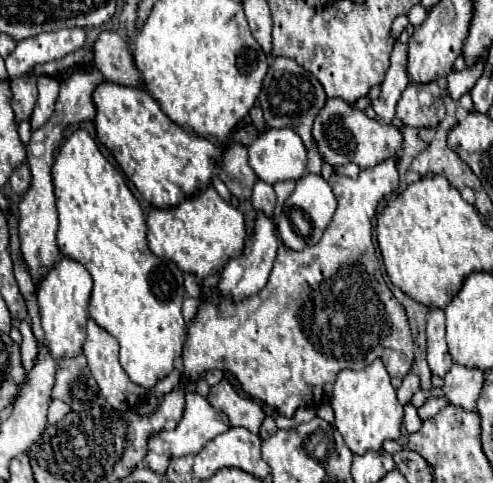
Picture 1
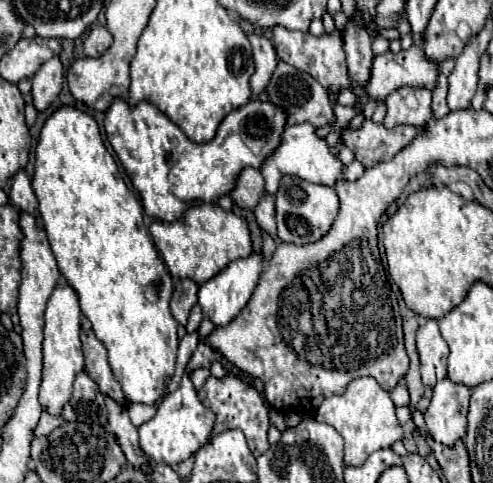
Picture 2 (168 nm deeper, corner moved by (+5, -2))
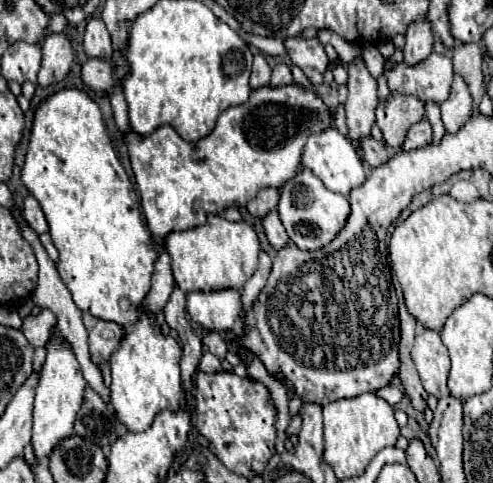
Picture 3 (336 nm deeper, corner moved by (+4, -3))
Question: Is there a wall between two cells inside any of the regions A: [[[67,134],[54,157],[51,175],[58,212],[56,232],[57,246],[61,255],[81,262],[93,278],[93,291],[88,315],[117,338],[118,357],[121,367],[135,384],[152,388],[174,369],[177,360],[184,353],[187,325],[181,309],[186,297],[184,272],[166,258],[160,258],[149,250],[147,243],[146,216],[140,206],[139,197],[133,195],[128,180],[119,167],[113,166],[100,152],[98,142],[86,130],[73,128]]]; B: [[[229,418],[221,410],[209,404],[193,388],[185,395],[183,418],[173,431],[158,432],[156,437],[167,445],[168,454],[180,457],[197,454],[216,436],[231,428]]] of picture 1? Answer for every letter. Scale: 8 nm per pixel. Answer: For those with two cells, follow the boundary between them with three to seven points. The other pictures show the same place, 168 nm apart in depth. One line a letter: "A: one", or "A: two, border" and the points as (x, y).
A: one
B: one

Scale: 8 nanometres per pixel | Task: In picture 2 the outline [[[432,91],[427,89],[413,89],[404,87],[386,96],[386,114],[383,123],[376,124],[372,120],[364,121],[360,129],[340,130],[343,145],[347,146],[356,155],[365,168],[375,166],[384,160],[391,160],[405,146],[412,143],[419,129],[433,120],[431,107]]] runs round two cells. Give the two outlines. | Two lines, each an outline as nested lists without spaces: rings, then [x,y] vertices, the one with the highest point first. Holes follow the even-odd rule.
[[[404,87],[386,96],[386,114],[383,126],[389,129],[399,125],[423,128],[433,120],[431,107],[432,91]]]
[[[372,120],[364,121],[360,129],[340,130],[343,145],[356,155],[365,168],[375,166],[384,160],[391,160],[405,146],[412,143],[419,128],[399,125],[389,129],[383,123],[376,124]]]

